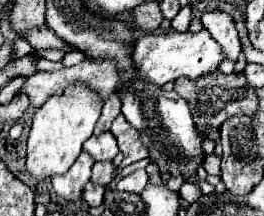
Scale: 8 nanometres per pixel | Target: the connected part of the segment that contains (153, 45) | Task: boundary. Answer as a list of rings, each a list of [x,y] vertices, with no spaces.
[[[201,29],[199,33],[153,33],[153,35],[145,35],[139,37],[133,43],[133,67],[137,71],[137,79],[139,81],[149,81],[153,85],[165,85],[167,81],[175,81],[177,77],[201,77],[201,75],[209,75],[217,69],[217,65],[225,59],[225,55],[221,53],[219,43],[205,31]]]

